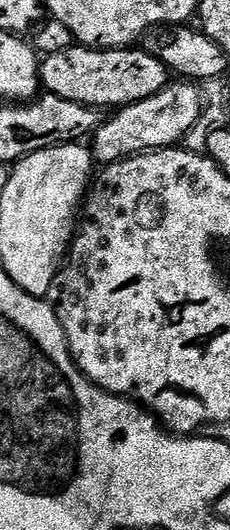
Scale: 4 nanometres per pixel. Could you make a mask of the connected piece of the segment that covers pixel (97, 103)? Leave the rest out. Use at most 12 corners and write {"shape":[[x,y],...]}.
{"shape":[[143,49],[43,56],[47,94],[97,109],[157,95],[170,72]]}

